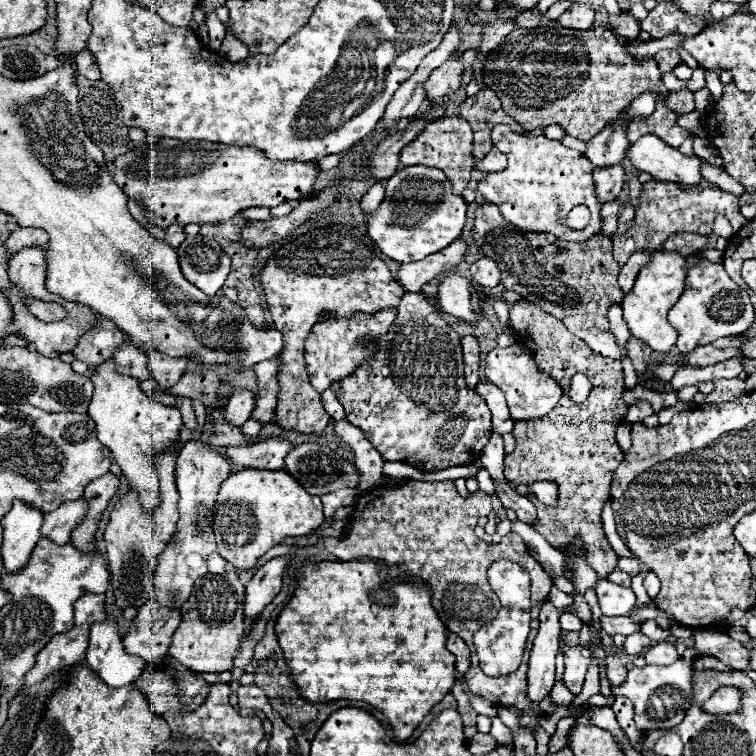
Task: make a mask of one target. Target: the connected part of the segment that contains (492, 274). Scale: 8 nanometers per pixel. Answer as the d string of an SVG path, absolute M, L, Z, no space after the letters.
M482 256L480 260L476 260L472 266L470 266L470 272L472 272L472 280L476 286L482 286L482 288L494 288L500 284L500 270L498 270L498 264L488 258L488 256Z

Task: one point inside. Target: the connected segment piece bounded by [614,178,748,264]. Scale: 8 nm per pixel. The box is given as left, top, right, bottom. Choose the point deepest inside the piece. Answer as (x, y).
(665, 209)

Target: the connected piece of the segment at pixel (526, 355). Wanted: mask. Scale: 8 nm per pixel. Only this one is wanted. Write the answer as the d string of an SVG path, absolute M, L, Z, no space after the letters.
M518 342L508 348L490 350L486 354L484 376L504 392L508 408L510 408L510 416L516 422L532 420L532 418L540 418L542 414L548 414L562 396L562 388L558 386L558 382L550 374L540 370L536 366L532 352L524 344L518 344Z

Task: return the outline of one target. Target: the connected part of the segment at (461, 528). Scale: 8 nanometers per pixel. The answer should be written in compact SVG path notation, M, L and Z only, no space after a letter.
M406 480L398 486L394 484L380 484L372 488L370 492L362 494L356 502L354 516L350 520L350 530L342 538L324 538L324 548L334 554L338 560L356 560L356 558L370 558L370 560L384 560L390 566L390 576L394 578L422 578L426 584L432 586L432 602L438 610L442 622L448 626L448 630L458 630L460 638L474 650L472 634L488 624L496 616L498 600L492 594L492 588L488 584L488 566L496 558L508 558L514 562L520 562L522 568L532 578L532 630L524 652L524 662L520 668L506 678L490 678L486 676L476 656L472 654L472 666L464 674L464 682L468 684L468 690L472 694L484 696L494 706L512 706L518 710L536 710L542 714L554 714L558 704L552 702L550 694L540 700L532 702L528 698L528 656L532 642L538 632L538 612L548 598L552 588L550 574L534 560L534 556L528 552L524 540L518 534L506 534L502 536L500 544L484 542L474 534L474 528L478 524L478 518L488 516L492 512L490 506L490 494L476 490L468 496L460 496L454 482L424 482L424 480Z

